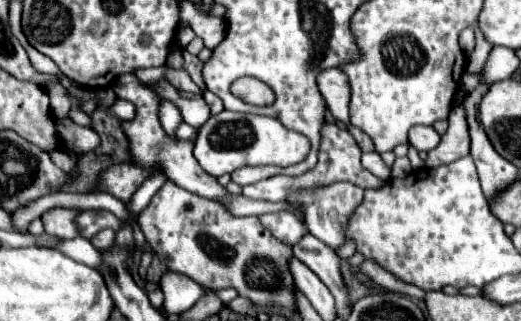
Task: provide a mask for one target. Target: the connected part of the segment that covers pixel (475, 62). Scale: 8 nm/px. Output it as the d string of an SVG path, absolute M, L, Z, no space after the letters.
M474 24L474 34L476 34L476 46L474 46L472 54L468 54L468 58L466 58L466 72L468 74L482 74L484 64L488 60L488 54L494 46L484 38L478 24Z

